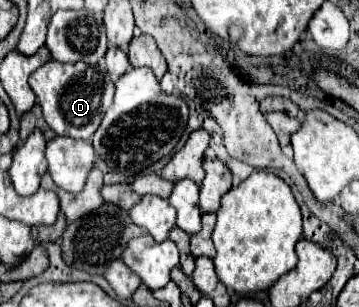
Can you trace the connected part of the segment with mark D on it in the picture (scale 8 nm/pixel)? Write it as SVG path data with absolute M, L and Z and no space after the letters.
M50 59L30 75L30 87L38 97L48 127L56 131L56 135L68 135L74 139L90 139L94 135L114 97L114 81L110 73L102 69L102 63L60 63Z

